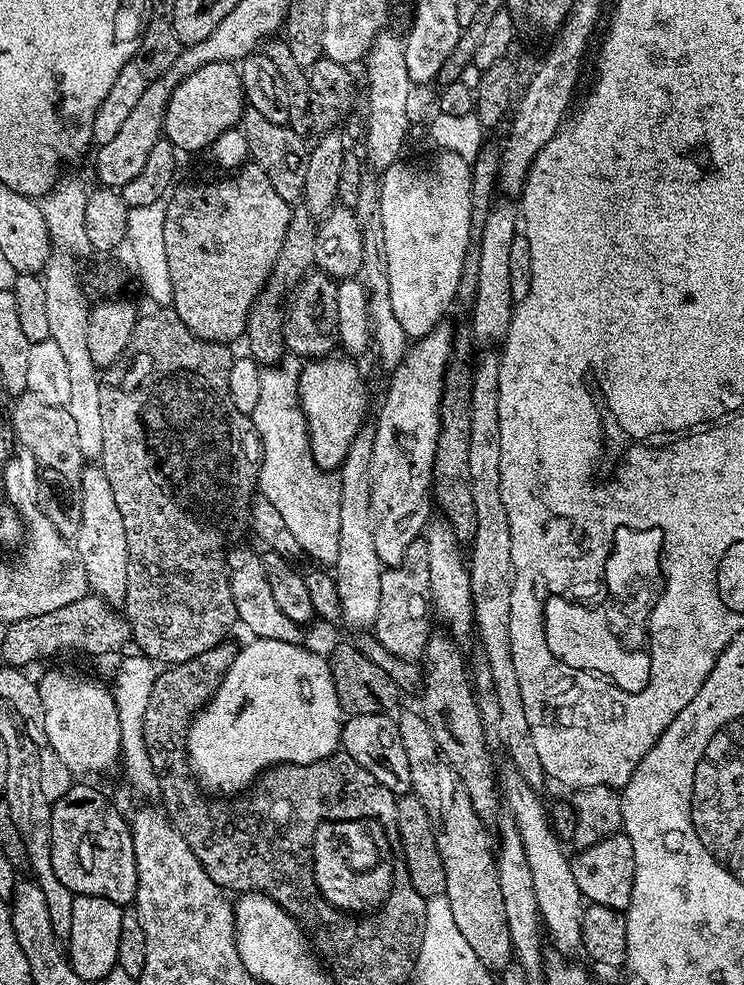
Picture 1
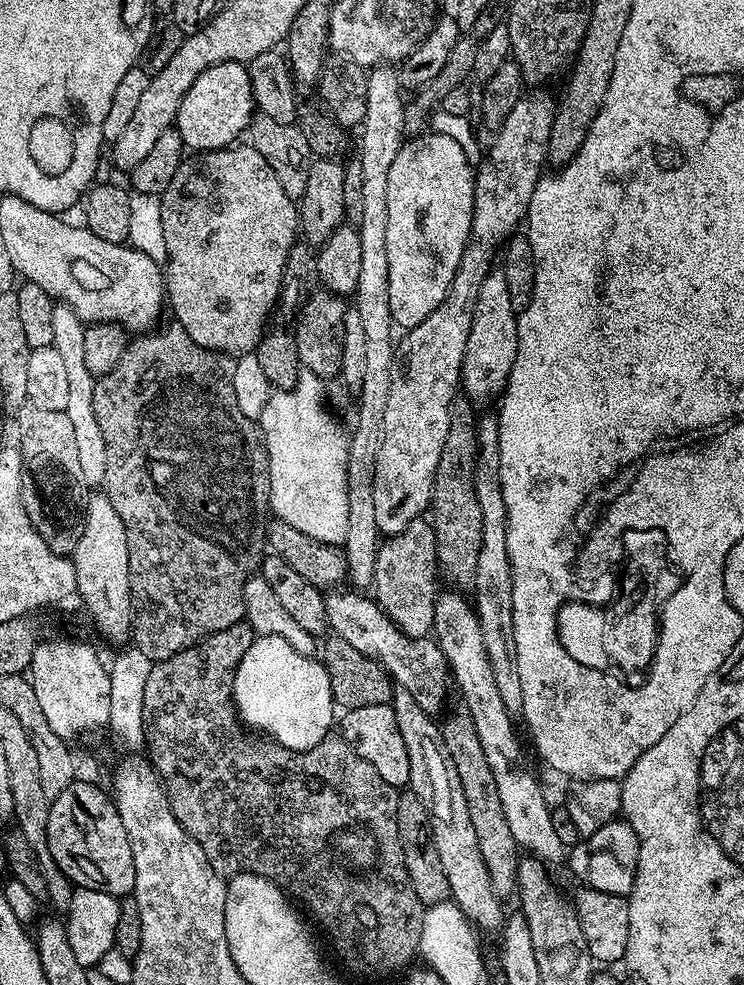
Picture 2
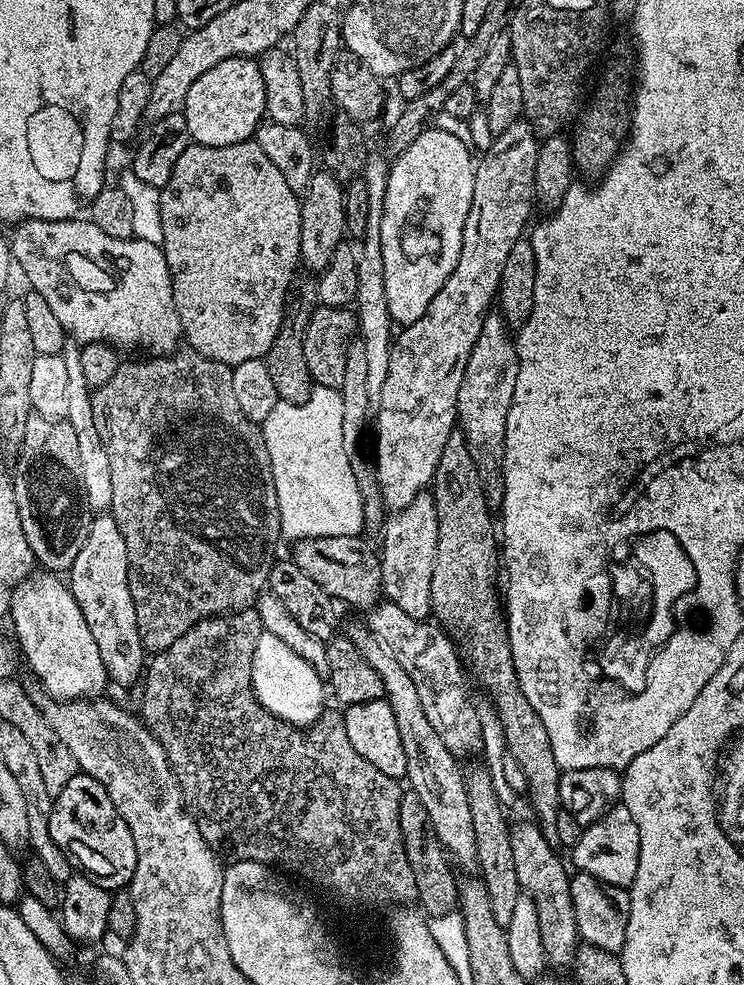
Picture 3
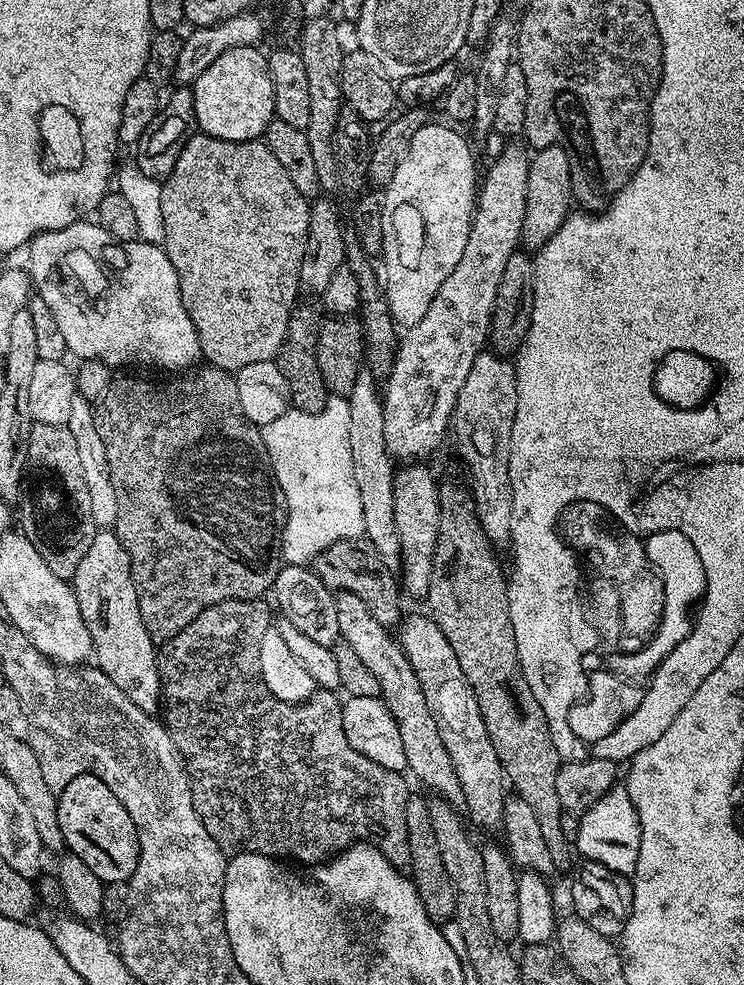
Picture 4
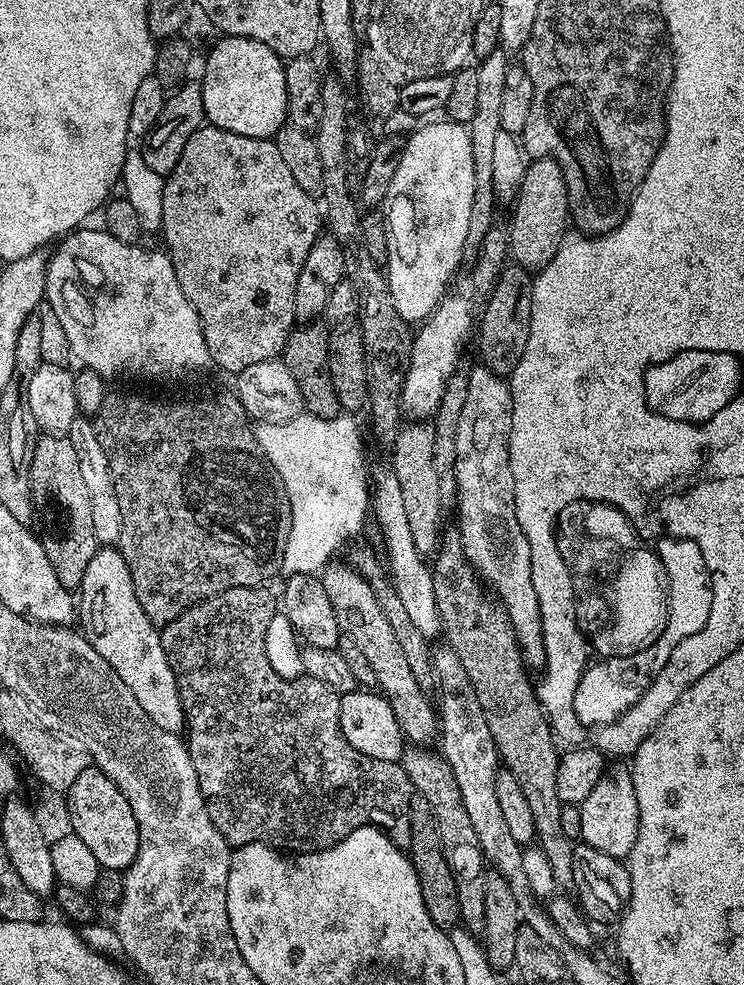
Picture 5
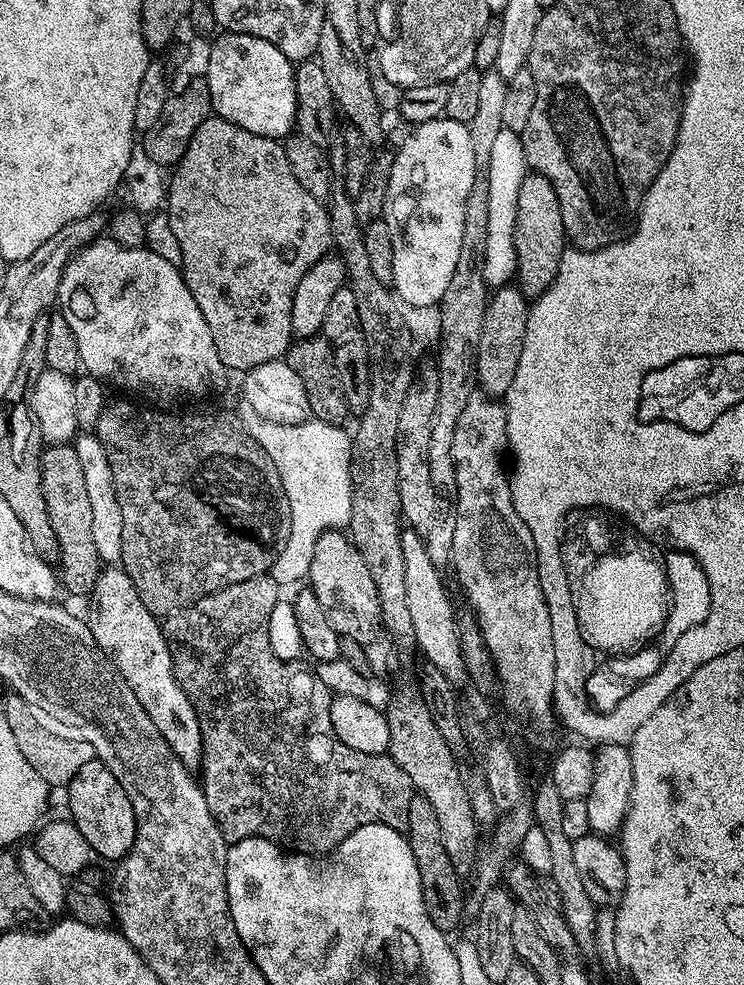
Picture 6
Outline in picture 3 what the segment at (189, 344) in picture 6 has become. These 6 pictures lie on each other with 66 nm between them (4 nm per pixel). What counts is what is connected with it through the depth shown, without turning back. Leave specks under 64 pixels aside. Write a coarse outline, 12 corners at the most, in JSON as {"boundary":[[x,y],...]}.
{"boundary":[[21,220],[11,257],[77,345],[177,351],[163,247]]}

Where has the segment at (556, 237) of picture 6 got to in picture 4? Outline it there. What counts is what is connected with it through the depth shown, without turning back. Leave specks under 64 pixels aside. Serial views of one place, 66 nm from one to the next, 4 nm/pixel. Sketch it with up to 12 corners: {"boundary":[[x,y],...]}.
{"boundary":[[557,144],[528,162],[523,247],[554,238],[573,204],[570,158]]}

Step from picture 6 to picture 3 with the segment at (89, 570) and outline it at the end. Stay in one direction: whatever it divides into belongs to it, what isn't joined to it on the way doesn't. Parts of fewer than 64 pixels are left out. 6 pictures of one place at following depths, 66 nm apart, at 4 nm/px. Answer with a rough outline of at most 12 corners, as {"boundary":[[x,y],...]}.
{"boundary":[[33,414],[11,473],[35,563],[67,573],[94,515],[74,426]]}

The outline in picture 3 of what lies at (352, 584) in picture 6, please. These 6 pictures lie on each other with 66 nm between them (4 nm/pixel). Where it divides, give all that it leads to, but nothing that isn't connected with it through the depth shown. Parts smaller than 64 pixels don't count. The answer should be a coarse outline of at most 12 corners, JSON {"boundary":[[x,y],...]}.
{"boundary":[[367,627],[350,632],[394,710],[407,783],[445,852],[476,868],[457,757],[418,689]]}

